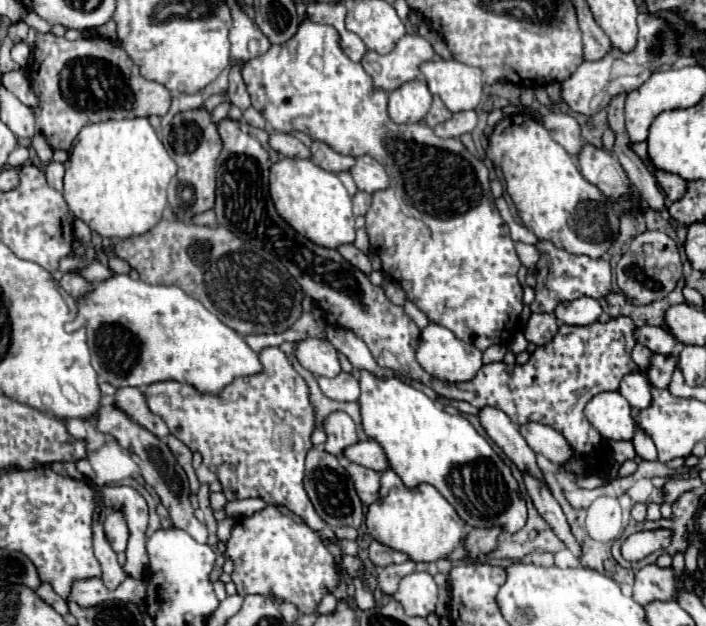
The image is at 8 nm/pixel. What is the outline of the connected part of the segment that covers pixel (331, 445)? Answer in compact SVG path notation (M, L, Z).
M344 412L330 414L330 418L324 424L324 430L328 434L328 440L324 444L326 446L326 452L330 452L336 458L342 458L344 456L344 450L348 446L352 446L352 444L358 442L354 422Z

